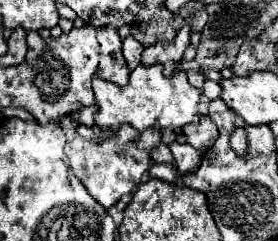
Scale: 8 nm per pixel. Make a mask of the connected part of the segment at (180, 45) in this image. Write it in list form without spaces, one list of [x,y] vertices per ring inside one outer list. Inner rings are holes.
[[[185,26],[185,28],[175,36],[173,42],[159,42],[159,44],[153,44],[151,48],[145,48],[145,50],[143,50],[141,64],[143,64],[143,66],[161,64],[161,66],[163,66],[163,74],[165,74],[165,76],[171,76],[173,70],[177,68],[177,64],[181,62],[183,52],[185,52],[187,46],[191,44],[191,42],[189,42],[189,36],[191,36],[191,30],[189,30],[189,26]]]

